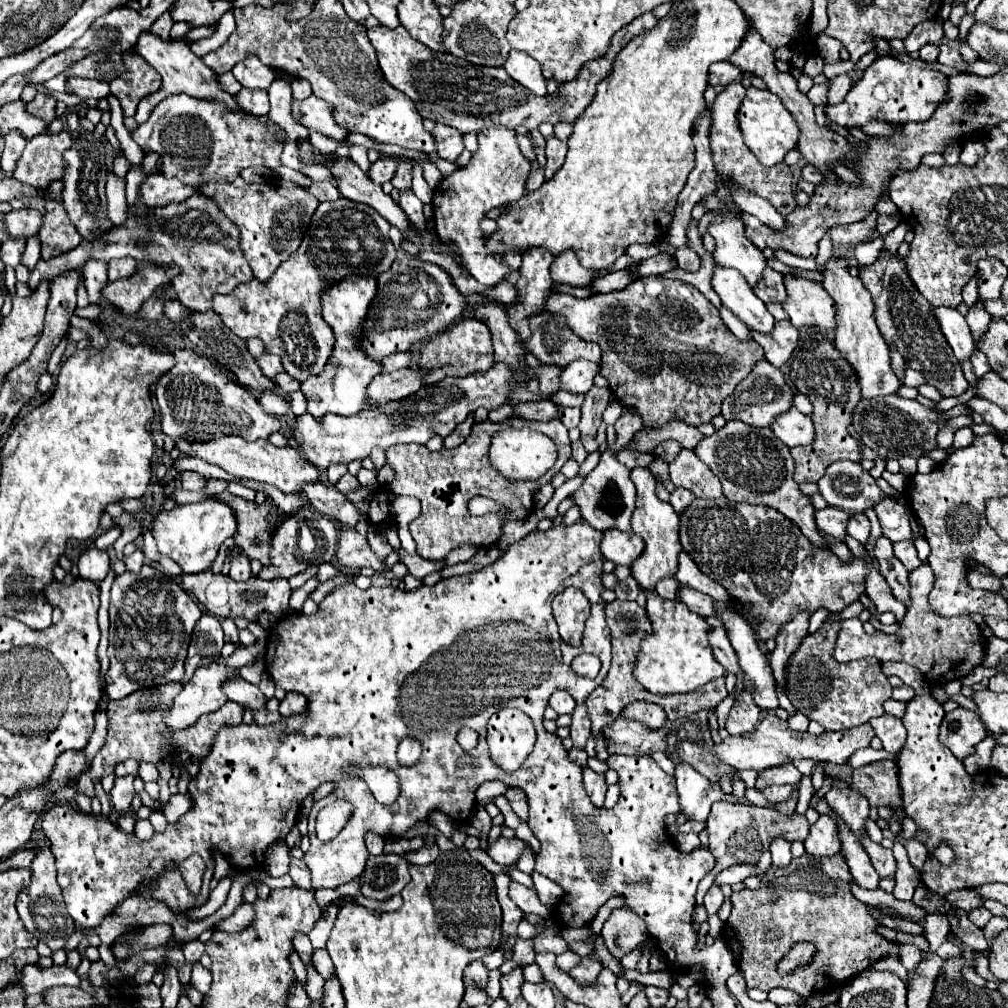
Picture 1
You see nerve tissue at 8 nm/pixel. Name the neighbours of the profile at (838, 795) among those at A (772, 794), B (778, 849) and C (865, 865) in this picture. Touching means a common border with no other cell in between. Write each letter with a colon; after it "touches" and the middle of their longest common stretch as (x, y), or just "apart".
A: apart
B: apart
C: touches (841, 819)

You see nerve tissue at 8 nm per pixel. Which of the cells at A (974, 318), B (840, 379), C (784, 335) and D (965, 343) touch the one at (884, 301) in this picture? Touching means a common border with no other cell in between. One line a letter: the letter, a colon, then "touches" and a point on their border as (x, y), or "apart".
A: apart
B: apart
C: apart
D: touches (944, 336)

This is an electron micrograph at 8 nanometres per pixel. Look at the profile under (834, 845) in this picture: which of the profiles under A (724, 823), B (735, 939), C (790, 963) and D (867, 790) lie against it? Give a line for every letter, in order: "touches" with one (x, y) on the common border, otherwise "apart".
A: touches (808, 834)
B: touches (821, 856)
C: apart
D: apart

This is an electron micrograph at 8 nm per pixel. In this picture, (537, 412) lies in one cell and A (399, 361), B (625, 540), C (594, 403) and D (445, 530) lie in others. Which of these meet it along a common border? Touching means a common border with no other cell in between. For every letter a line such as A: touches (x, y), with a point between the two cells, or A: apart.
A: apart
B: apart
C: apart
D: touches (534, 419)

